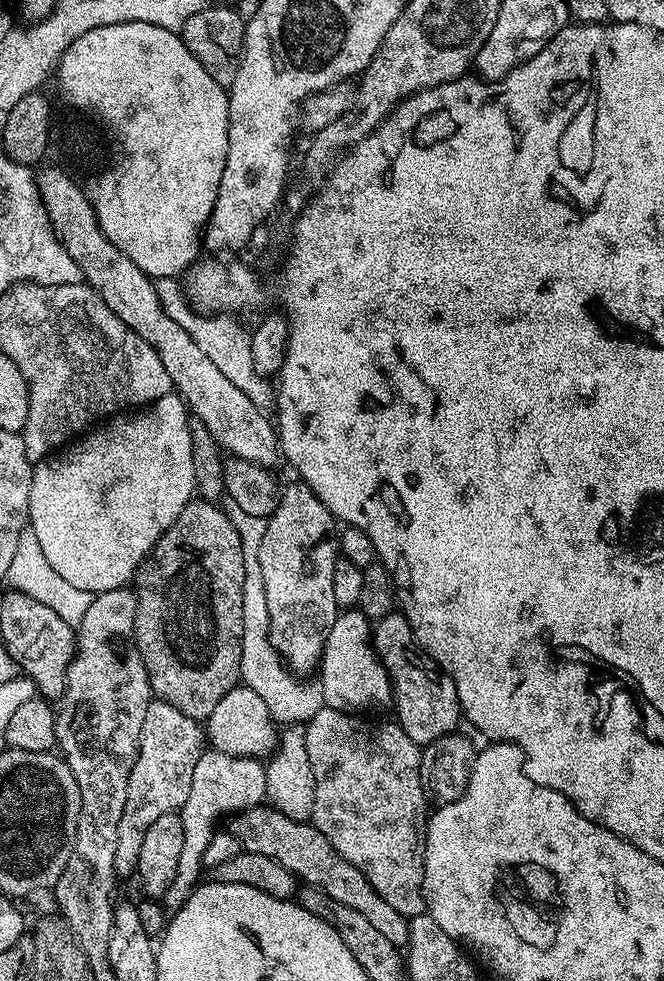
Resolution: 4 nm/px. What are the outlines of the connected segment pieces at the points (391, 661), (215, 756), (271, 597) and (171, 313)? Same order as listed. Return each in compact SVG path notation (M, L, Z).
M393 610L386 618L375 621L371 634L372 648L384 663L392 680L392 704L396 708L395 723L399 724L415 744L421 746L443 736L451 736L462 724L460 699L454 682L429 656L424 655L412 636L412 627L403 611Z
M215 750L201 752L198 762L194 762L190 794L186 794L186 802L178 812L182 818L182 854L178 858L178 870L174 870L174 882L170 882L170 890L166 890L162 897L162 903L169 913L177 912L201 881L200 859L210 838L218 831L219 824L216 823L265 803L267 773L267 767L257 757L231 756Z
M295 482L283 489L280 494L280 505L274 510L274 514L267 517L265 526L265 534L262 537L262 544L259 547L258 564L262 566L262 586L266 594L266 610L270 610L270 626L268 633L272 639L272 645L276 648L276 652L281 660L297 674L312 674L319 669L320 659L324 653L326 646L326 638L330 634L330 626L334 626L338 609L334 602L334 566L338 559L338 521L332 512L318 498L318 494L314 494L314 490L310 490L310 486L303 482Z
M167 276L155 281L155 286L160 303L159 308L166 310L166 314L170 318L174 318L174 322L178 322L178 326L182 326L182 330L186 330L186 334L190 334L190 338L194 338L194 342L198 342L198 347L209 356L210 362L214 362L214 366L218 366L218 370L222 370L222 374L226 374L226 378L230 378L230 382L234 382L234 386L238 386L238 390L245 392L256 404L267 405L267 400L269 403L273 399L274 388L273 385L271 388L268 385L271 383L256 370L249 329L247 327L244 329L235 320L235 315L209 314L195 308L185 296L181 281L175 276Z

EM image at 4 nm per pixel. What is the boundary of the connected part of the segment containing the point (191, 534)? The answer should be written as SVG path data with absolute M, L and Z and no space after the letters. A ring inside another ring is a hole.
M193 498L182 514L158 538L156 545L137 568L134 577L136 593L136 645L142 654L152 695L165 700L186 718L207 721L222 694L241 683L242 662L242 586L245 581L242 540L235 524L221 508L201 498Z

